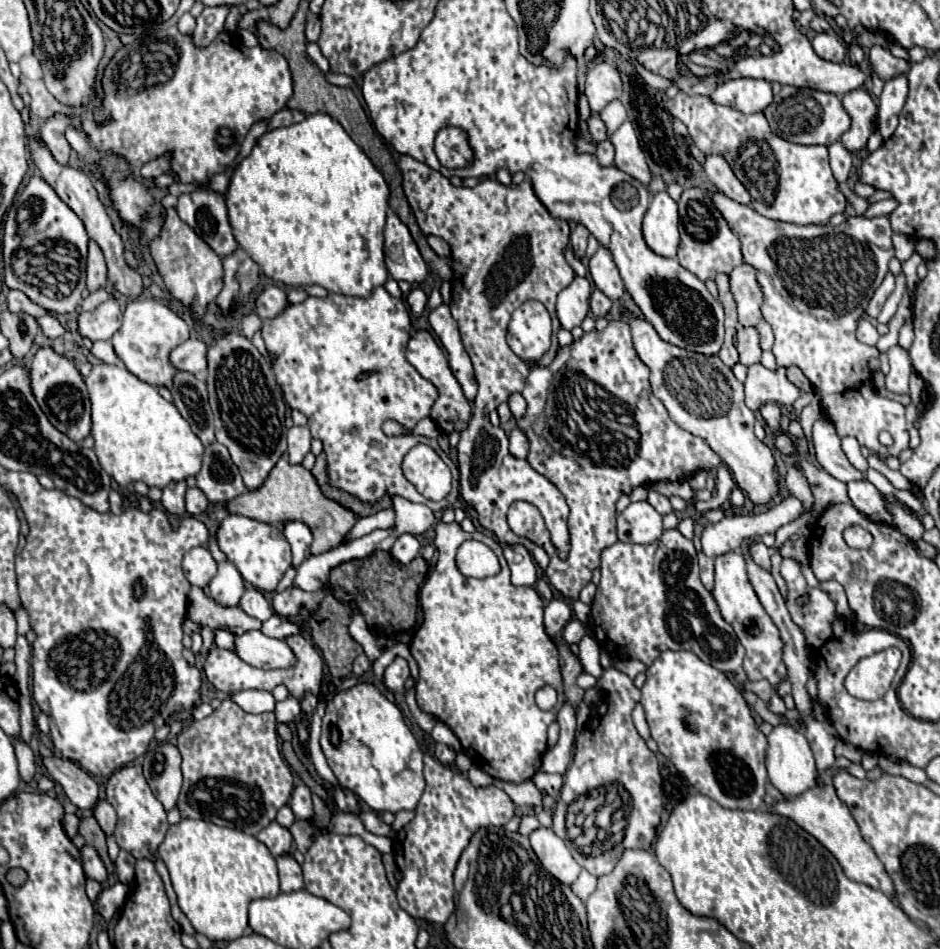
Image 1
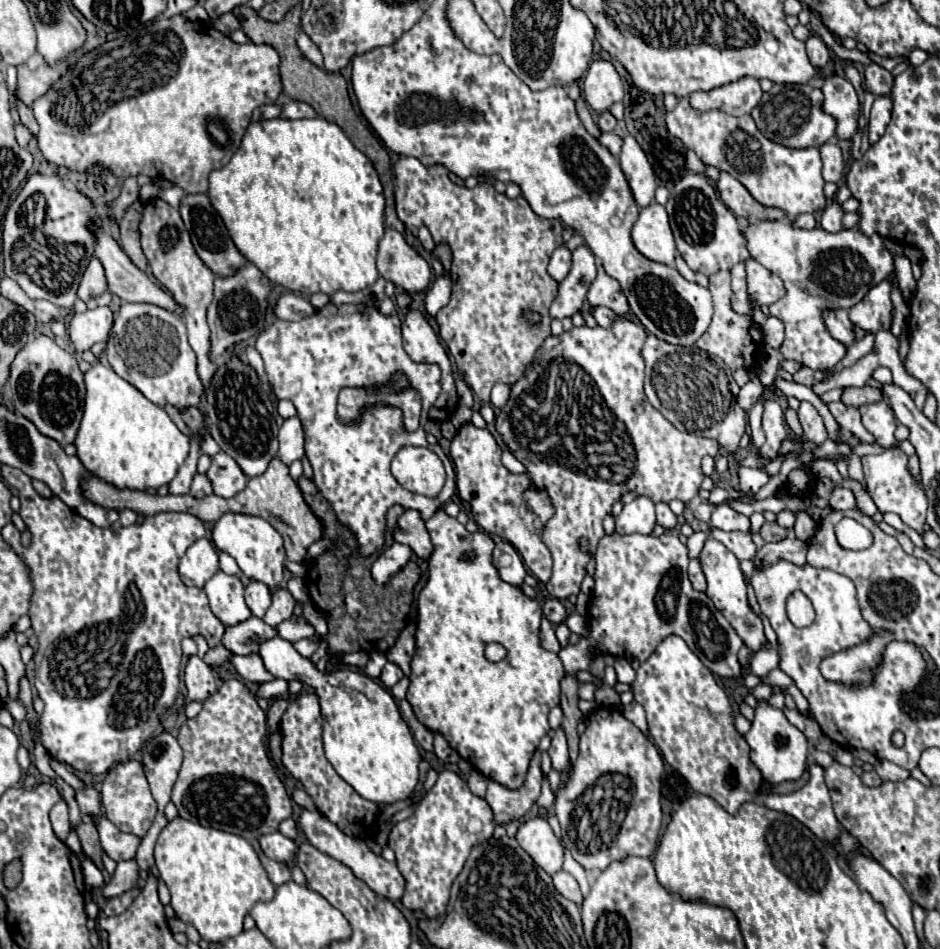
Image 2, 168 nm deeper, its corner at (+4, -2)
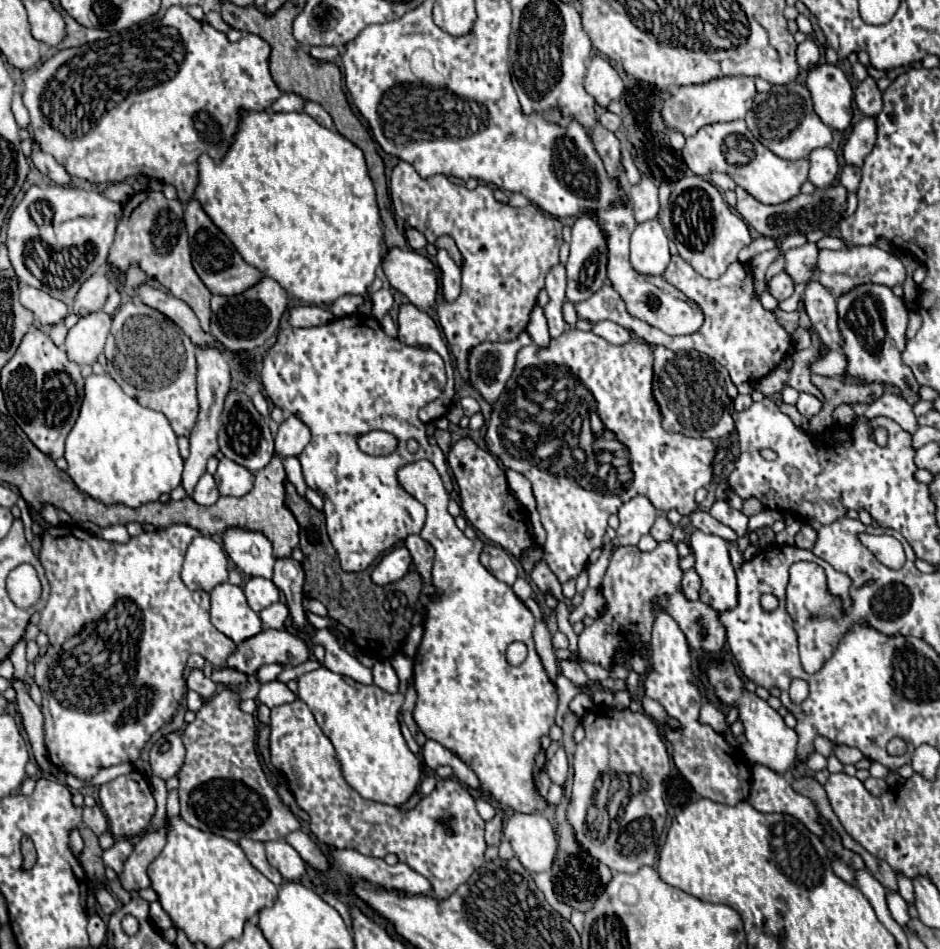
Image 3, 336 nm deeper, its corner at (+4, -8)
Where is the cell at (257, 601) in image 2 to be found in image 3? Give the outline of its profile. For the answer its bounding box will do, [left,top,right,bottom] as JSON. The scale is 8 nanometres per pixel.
[243,577,281,613]

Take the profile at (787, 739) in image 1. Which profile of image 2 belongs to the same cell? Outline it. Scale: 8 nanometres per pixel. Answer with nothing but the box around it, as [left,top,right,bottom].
[745,701,809,785]

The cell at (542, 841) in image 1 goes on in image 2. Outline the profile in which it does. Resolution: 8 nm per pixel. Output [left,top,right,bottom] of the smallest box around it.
[515,817,563,875]

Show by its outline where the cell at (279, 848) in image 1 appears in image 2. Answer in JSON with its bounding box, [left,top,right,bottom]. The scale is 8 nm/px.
[259,831,295,863]

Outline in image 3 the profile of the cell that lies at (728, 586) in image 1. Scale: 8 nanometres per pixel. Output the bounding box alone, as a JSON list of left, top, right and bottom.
[689,531,737,611]

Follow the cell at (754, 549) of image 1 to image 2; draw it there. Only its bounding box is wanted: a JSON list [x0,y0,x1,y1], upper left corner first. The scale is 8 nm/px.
[711,529,757,561]

